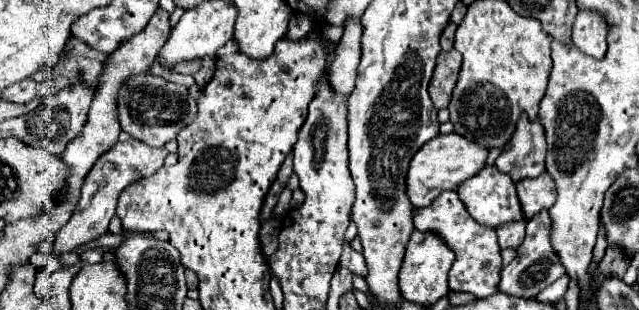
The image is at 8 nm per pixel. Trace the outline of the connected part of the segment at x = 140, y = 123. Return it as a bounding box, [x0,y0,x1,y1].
[117,75,195,147]

